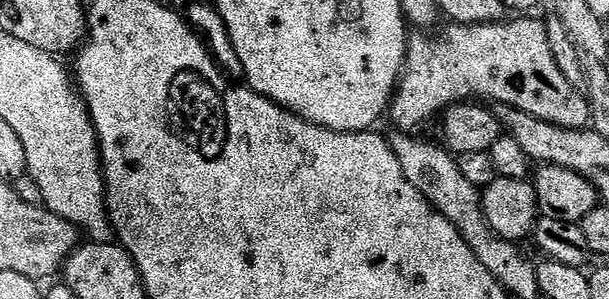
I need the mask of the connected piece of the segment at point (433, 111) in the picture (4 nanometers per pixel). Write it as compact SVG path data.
M515 18L519 20L511 20L508 24L504 22L490 22L480 24L458 24L448 23L448 28L440 27L438 30L432 31L430 34L415 34L407 41L407 59L405 67L401 73L401 79L397 84L397 91L394 93L393 99L389 104L389 120L395 123L394 127L400 132L408 132L410 134L419 134L423 127L430 120L438 121L443 116L444 112L452 104L461 104L464 102L489 102L487 100L496 100L496 105L506 106L508 108L516 108L530 116L536 116L538 120L548 120L550 124L560 124L562 128L582 128L588 127L591 118L591 106L588 97L582 91L575 92L573 85L567 81L567 76L559 61L555 57L555 49L553 40L546 36L546 26L542 19L527 20L531 18Z

